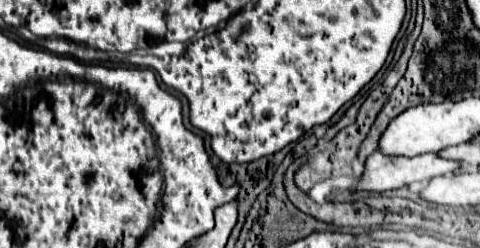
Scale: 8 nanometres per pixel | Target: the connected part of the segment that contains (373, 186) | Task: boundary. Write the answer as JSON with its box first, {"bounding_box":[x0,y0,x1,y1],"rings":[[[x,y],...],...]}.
{"bounding_box":[351,151,459,193],"rings":[[[379,151],[371,153],[365,161],[365,171],[361,175],[361,179],[351,187],[353,193],[361,193],[361,191],[373,191],[373,193],[383,193],[389,189],[399,189],[411,183],[421,183],[421,181],[429,181],[431,177],[443,175],[447,171],[457,169],[459,163],[457,161],[447,161],[447,159],[439,159],[435,153],[427,153],[427,155],[419,155],[419,157],[411,157],[411,159],[395,159],[395,157],[387,157]]]}

